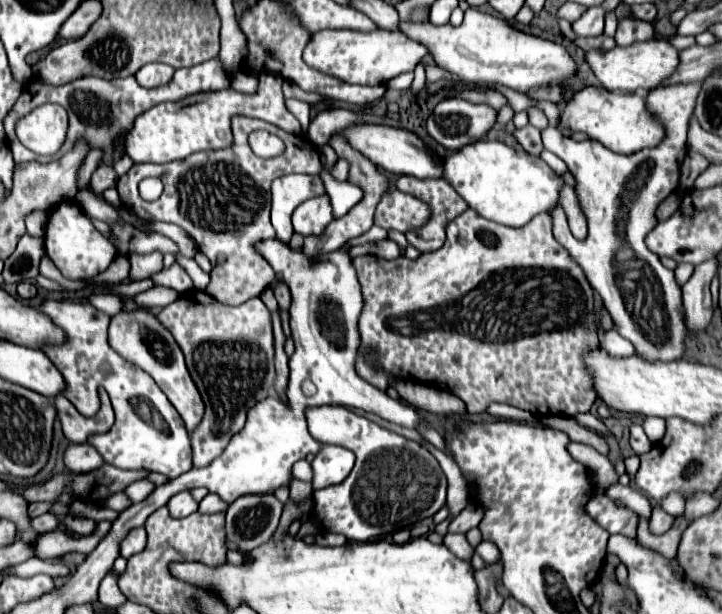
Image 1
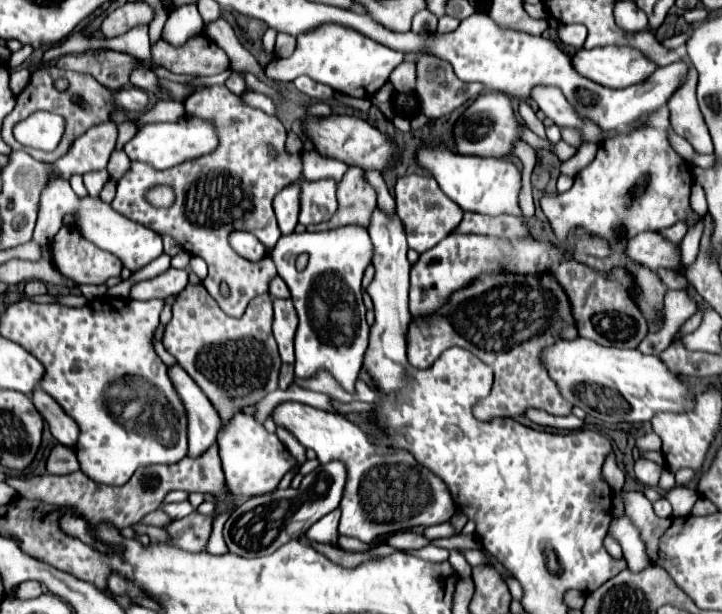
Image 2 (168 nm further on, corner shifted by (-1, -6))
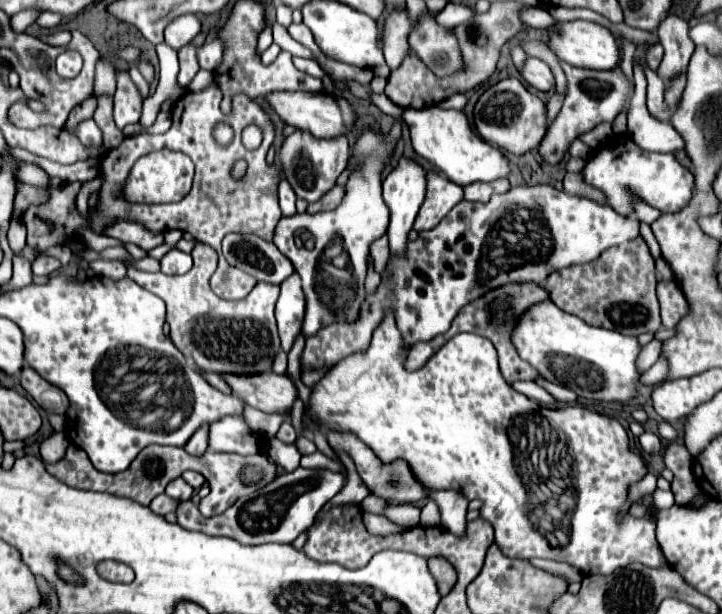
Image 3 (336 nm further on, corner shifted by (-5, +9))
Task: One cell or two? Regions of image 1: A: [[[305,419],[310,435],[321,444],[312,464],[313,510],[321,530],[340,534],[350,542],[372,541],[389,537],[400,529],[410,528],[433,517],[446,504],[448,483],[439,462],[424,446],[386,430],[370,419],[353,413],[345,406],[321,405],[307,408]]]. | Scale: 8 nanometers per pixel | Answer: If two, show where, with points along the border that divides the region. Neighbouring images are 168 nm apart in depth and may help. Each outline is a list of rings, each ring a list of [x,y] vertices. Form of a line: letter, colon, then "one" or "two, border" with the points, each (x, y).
A: two, border (321, 444), (336, 443), (348, 448), (354, 456), (354, 464), (341, 482), (314, 492)

